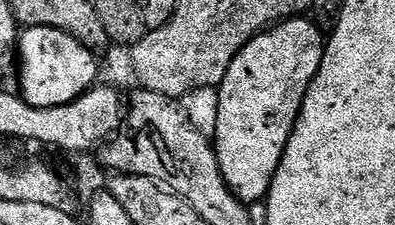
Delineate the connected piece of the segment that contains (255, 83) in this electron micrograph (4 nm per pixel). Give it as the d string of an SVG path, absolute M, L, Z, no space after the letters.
M309 17L288 18L257 34L232 60L228 76L217 87L220 108L218 127L212 139L214 151L218 153L220 172L228 188L242 202L261 203L270 193L270 185L280 168L280 160L286 151L288 140L294 131L298 113L302 110L304 96L316 76L326 51L326 38L323 31Z

